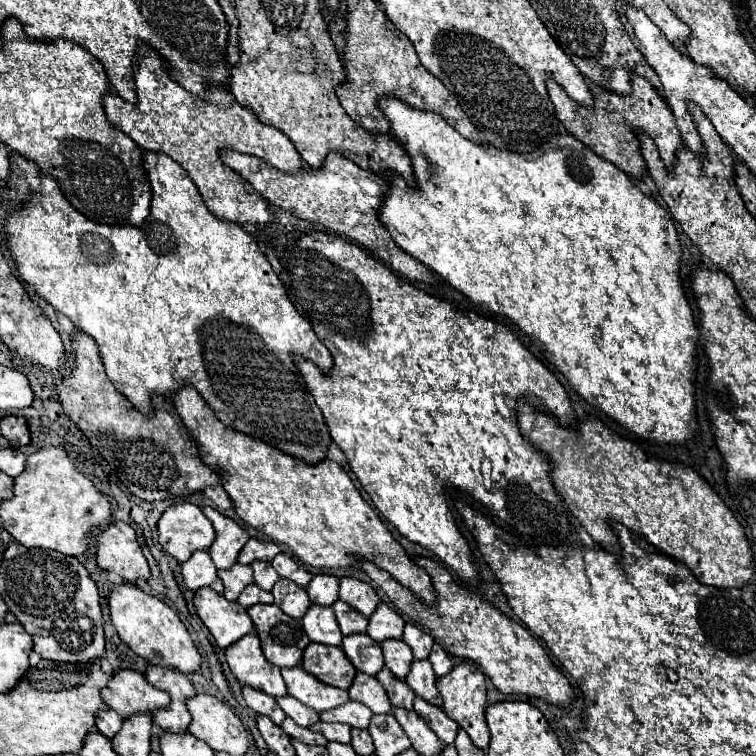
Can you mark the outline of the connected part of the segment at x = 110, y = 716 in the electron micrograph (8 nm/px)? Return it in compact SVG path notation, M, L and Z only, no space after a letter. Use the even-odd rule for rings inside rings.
M113 709L97 711L95 725L97 725L97 729L99 729L105 737L109 737L109 739L113 739L113 735L121 729L121 723L123 723L123 719L121 719L121 717L117 717Z

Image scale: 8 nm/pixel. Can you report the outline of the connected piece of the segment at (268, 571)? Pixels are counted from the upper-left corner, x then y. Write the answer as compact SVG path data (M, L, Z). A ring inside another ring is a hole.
M253 561L251 563L251 569L253 569L253 577L255 577L255 585L259 585L261 589L265 591L271 591L275 581L279 579L277 571L271 567L271 563L265 563L265 561Z

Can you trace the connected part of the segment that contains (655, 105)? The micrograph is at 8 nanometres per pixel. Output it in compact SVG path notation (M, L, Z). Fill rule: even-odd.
M637 75L633 77L633 91L627 97L609 91L595 93L595 105L589 109L571 101L567 93L551 79L547 79L547 91L555 105L555 115L563 123L567 133L571 133L581 143L585 143L595 155L611 161L617 169L621 169L629 177L643 179L647 175L647 165L645 159L641 157L641 141L637 137L639 131L651 135L663 163L669 165L669 169L673 169L675 155L681 149L683 139L681 133L677 131L677 125L673 123L673 113L669 111L667 103L657 95L657 91L643 77Z

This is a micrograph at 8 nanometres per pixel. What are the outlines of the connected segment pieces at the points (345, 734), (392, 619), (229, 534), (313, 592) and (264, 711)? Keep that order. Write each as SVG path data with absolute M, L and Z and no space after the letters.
M315 723L311 725L313 731L325 735L327 741L337 741L337 743L351 743L351 727L349 725L341 725L341 723Z
M379 603L375 613L369 617L367 635L371 639L375 639L377 643L383 643L385 639L401 639L403 625L405 625L405 621L397 611L393 611L385 603Z
M203 507L203 513L209 517L209 521L215 527L215 541L209 547L209 555L217 569L229 569L237 563L237 555L243 549L243 545L249 539L249 533L237 525L233 519L225 517L213 507Z
M315 575L307 585L311 603L329 607L339 599L339 579L335 575Z
M243 687L243 697L245 697L245 703L257 713L257 715L265 715L269 717L275 725L281 725L283 719L285 719L285 713L283 709L277 705L277 701L273 697L269 697L267 693L263 691L257 691L253 687Z

